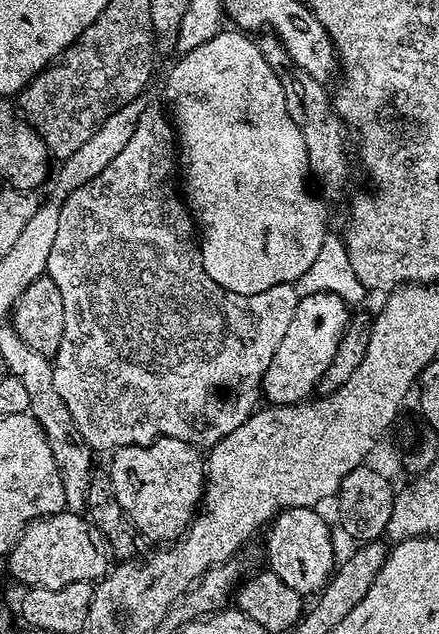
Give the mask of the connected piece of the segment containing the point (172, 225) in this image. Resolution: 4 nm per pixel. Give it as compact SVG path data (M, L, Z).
M153 105L145 109L138 120L134 135L126 144L126 149L123 149L98 177L87 181L66 198L59 216L58 233L54 245L51 246L46 272L54 281L54 285L58 285L58 293L62 293L62 305L66 309L62 345L54 356L52 365L54 385L58 388L62 401L66 401L66 406L69 407L70 414L74 417L74 425L78 425L82 437L86 437L86 441L96 453L100 451L111 453L120 447L129 447L135 443L152 443L161 437L174 437L194 447L210 449L218 441L222 441L222 437L234 433L234 429L238 429L242 421L249 419L261 402L264 374L266 369L270 369L270 360L274 358L274 352L278 350L282 337L286 337L286 329L300 300L295 286L291 283L274 285L274 289L265 289L263 293L243 295L230 293L230 289L222 289L222 285L218 285L218 281L213 281L210 273L206 273L202 265L200 240L194 216L186 206L181 192L180 195L176 192L178 136L174 130L173 120L165 112L164 116L158 107Z

